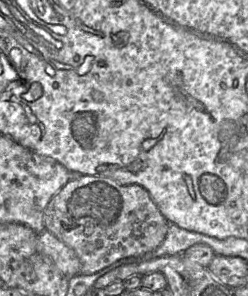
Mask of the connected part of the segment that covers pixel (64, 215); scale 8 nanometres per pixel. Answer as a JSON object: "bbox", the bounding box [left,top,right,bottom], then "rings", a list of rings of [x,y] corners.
{"bbox":[43,175,168,275],"rings":[[[84,175],[81,178],[69,180],[49,201],[44,210],[43,219],[44,219],[45,229],[50,233],[52,233],[56,238],[58,238],[65,245],[70,247],[76,253],[81,263],[81,269],[80,269],[81,275],[91,275],[97,273],[98,271],[104,269],[105,267],[110,266],[111,264],[120,259],[128,258],[131,256],[138,256],[140,254],[145,254],[149,251],[153,251],[164,240],[168,229],[167,219],[161,213],[156,203],[150,197],[150,194],[145,188],[137,184],[122,185],[117,183],[115,180],[111,178],[107,178],[104,176],[92,176],[92,175],[89,176]]]}

